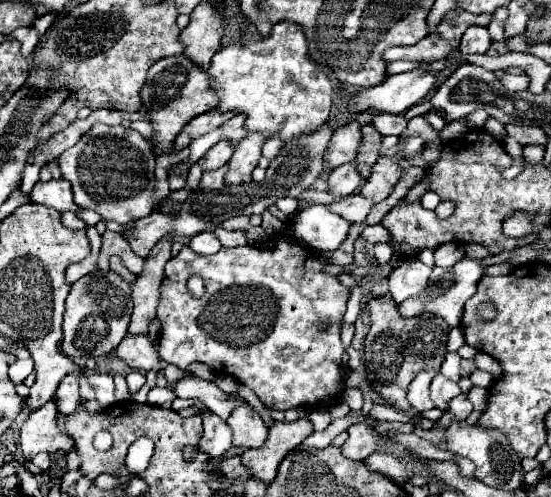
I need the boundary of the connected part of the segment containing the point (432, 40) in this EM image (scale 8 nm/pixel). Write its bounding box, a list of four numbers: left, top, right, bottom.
[385,35,451,61]

